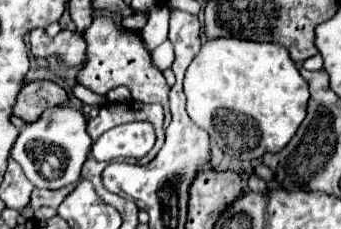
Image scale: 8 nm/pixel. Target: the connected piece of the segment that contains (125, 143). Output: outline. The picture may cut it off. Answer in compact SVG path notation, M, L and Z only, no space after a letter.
M149 122L115 126L105 132L93 146L95 160L123 160L147 154L155 144L155 130Z

